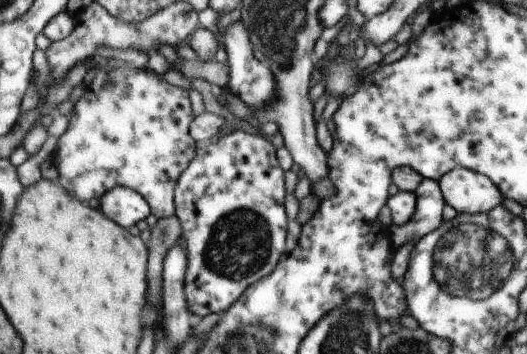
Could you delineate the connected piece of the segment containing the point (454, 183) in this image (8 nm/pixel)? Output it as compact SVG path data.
M460 166L446 172L437 184L445 203L458 214L489 212L504 198L489 177Z

